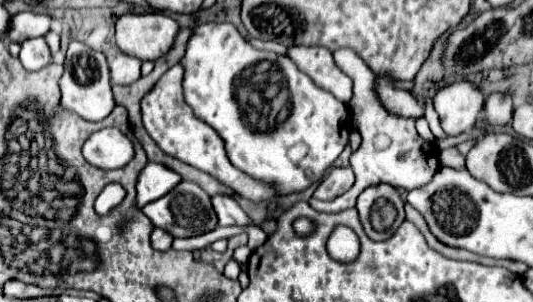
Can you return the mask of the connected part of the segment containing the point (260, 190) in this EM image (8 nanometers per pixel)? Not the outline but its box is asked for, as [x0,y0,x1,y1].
[141,65,275,201]

